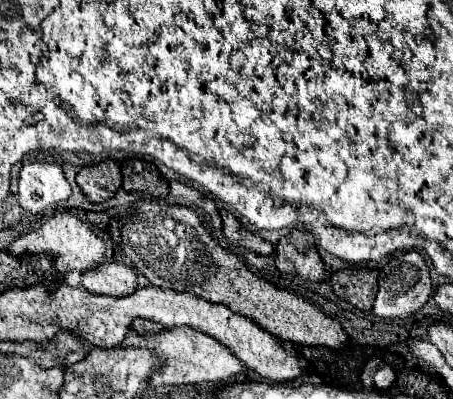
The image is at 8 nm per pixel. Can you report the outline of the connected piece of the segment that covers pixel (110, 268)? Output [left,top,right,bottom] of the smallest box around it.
[83,261,137,297]

